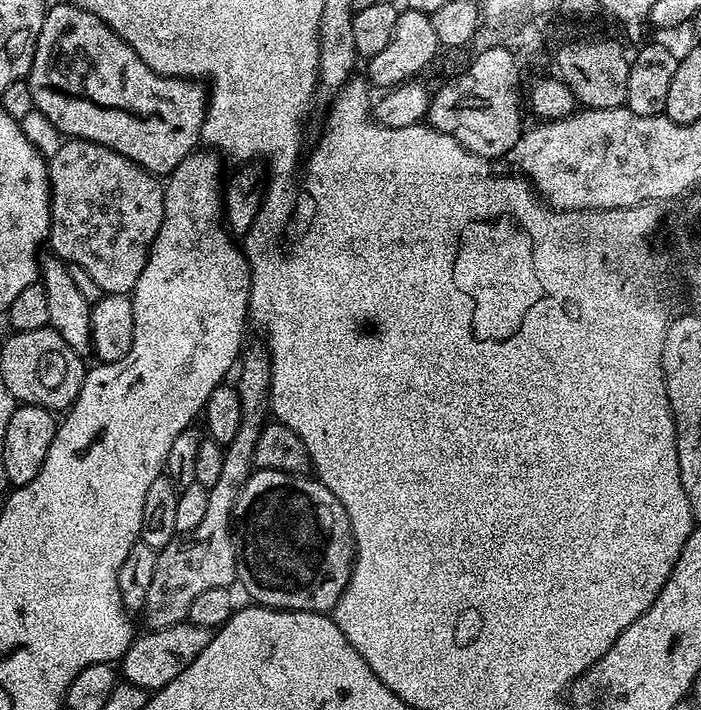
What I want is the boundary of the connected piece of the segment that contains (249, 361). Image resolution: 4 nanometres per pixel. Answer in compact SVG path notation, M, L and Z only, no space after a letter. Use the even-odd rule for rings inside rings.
M263 347L250 348L243 353L238 364L240 377L234 380L242 402L242 422L238 426L238 434L234 434L224 449L220 477L208 490L206 514L202 522L198 522L198 526L194 526L194 530L179 543L170 543L157 551L154 582L150 582L150 591L142 609L142 617L149 629L185 623L194 598L200 597L205 590L232 588L237 583L234 513L240 492L254 471L254 446L258 442L258 434L262 434L264 425L270 420L272 390L272 361L267 351Z

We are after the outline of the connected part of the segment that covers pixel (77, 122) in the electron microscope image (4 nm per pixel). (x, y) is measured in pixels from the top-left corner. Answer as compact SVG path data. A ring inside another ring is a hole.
M70 2L56 4L53 8L51 5L45 11L34 62L26 79L30 94L34 94L36 109L46 114L63 136L104 144L157 178L167 178L201 143L200 131L210 99L205 85L191 78L163 76L150 70L150 66L134 54L132 47L98 18L98 14L90 14L90 10Z

